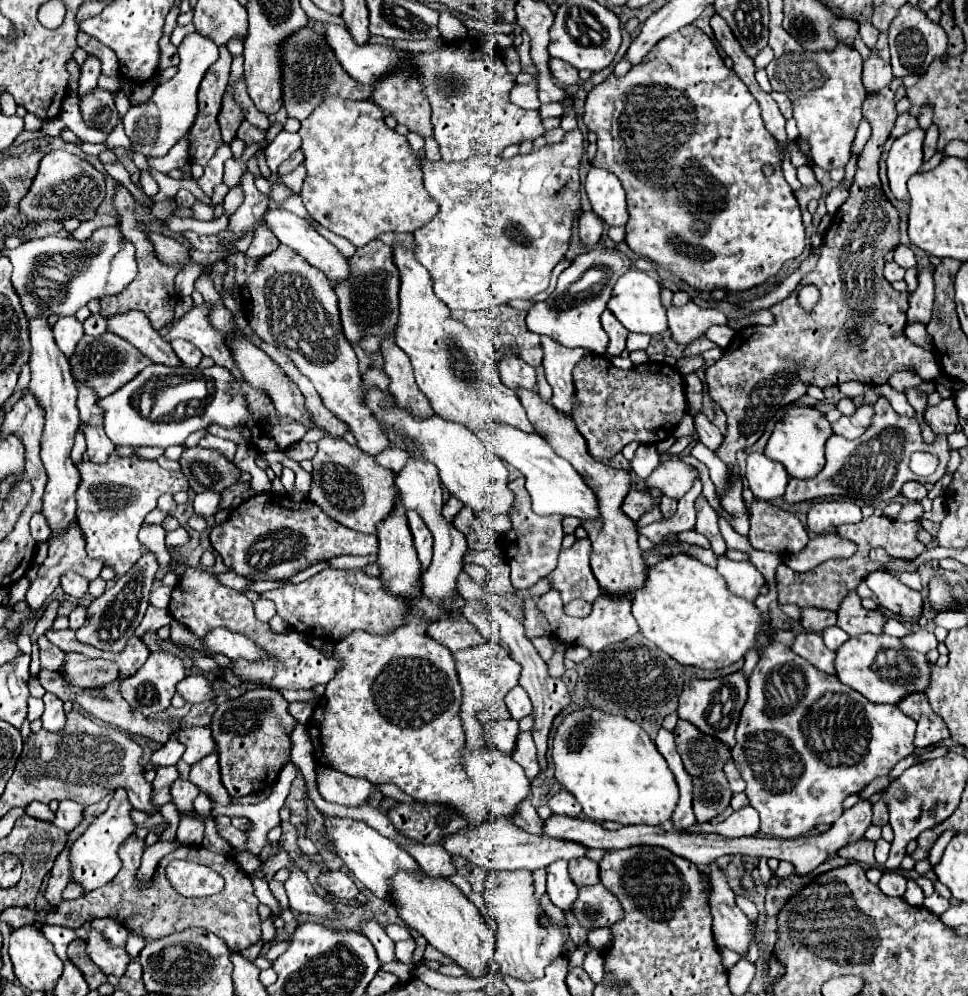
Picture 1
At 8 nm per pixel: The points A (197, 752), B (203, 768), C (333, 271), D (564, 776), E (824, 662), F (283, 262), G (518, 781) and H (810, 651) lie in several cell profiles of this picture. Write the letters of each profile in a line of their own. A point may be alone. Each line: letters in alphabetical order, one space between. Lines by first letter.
A
B
C
D
E H
F
G

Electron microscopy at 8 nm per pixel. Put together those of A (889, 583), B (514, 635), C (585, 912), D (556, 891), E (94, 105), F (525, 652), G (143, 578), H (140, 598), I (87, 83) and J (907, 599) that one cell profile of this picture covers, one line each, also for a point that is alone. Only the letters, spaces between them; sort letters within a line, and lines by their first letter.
A J
B F
C
D
E
G H
I

